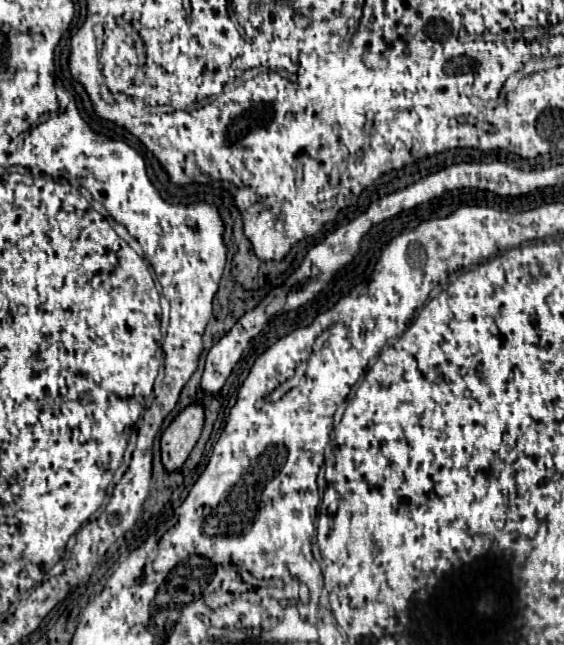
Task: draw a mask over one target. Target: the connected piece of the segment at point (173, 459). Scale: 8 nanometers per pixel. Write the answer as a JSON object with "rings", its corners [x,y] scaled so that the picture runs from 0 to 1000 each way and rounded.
{"rings":[[[358,626],[330,629],[287,673],[287,716],[298,732],[319,726],[348,691],[362,660]]]}

